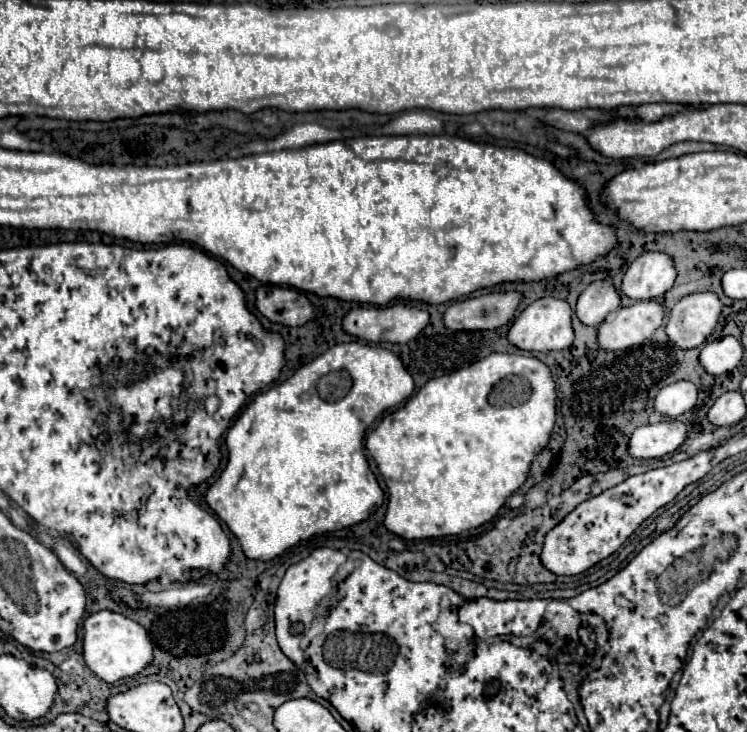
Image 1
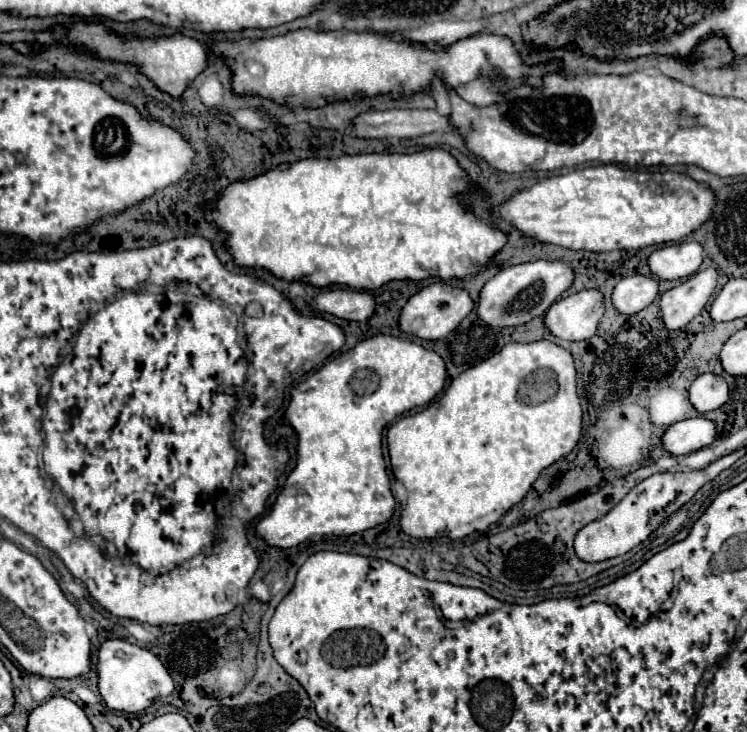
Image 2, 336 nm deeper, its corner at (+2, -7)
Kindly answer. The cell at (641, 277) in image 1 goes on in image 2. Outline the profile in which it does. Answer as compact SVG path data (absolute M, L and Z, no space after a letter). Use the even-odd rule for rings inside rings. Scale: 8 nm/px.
M682 241L682 243L670 243L662 249L656 249L648 257L650 273L658 279L676 281L692 277L700 263L702 263L702 247L694 241Z

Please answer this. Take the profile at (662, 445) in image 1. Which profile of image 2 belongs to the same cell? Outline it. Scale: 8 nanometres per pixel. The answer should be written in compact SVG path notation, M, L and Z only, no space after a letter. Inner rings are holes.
M696 417L670 425L662 435L662 447L672 455L688 455L710 445L716 439L716 425L710 419Z

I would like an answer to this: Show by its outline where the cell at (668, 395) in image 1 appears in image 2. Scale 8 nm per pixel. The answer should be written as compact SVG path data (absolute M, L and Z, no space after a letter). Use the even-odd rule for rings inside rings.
M712 373L700 375L690 387L690 403L698 413L708 413L728 401L728 383Z

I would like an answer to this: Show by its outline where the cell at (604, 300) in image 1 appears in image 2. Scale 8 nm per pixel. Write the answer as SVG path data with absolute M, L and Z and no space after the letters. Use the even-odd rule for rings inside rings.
M632 275L618 281L612 291L612 305L622 315L634 315L658 297L658 283L652 277Z

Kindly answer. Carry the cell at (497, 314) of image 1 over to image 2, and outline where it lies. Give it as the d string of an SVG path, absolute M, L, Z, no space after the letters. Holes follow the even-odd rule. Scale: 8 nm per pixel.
M532 261L522 265L512 265L502 269L492 277L480 291L476 315L482 323L490 327L516 327L532 321L546 313L546 309L570 287L574 279L572 269L562 261Z

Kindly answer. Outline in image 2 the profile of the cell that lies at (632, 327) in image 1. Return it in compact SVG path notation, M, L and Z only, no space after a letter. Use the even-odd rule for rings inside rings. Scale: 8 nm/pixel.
M704 269L692 275L688 281L662 293L658 299L658 319L664 325L664 329L678 331L692 317L696 317L706 307L716 287L716 279L718 273L714 269Z

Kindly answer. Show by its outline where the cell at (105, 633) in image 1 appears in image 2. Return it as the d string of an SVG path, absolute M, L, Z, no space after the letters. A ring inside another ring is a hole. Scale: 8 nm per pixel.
M108 639L98 649L98 689L104 703L110 709L140 713L148 709L156 699L166 697L174 691L174 681L162 661L148 649L132 645L124 639Z

